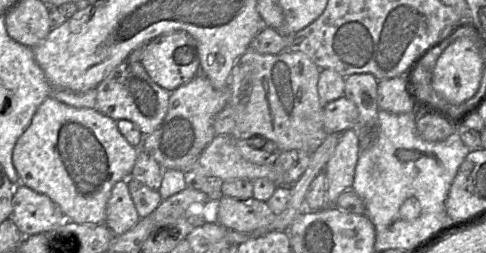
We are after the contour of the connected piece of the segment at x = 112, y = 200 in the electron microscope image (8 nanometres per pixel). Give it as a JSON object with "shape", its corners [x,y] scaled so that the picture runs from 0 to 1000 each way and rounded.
{"shape":[[[241,719],[220,798],[214,885],[235,929],[251,929],[270,909],[286,870],[288,858],[265,763],[261,719]]]}

